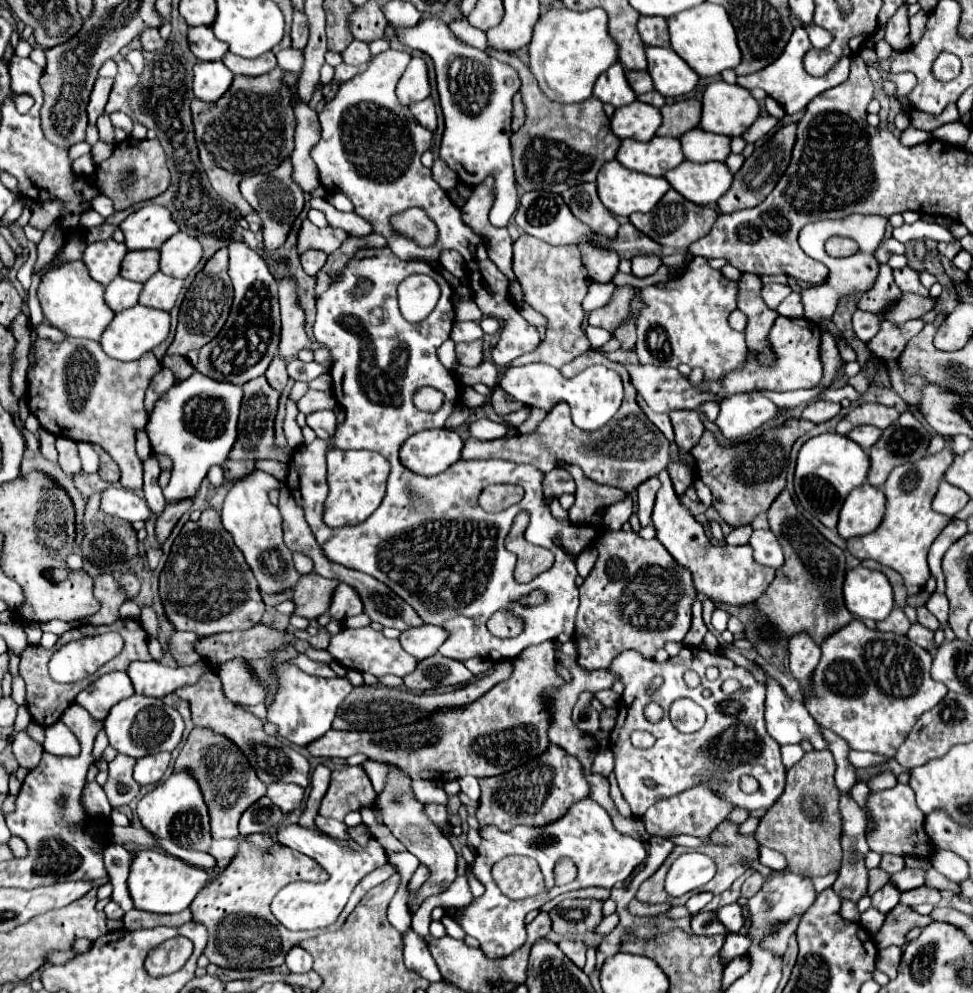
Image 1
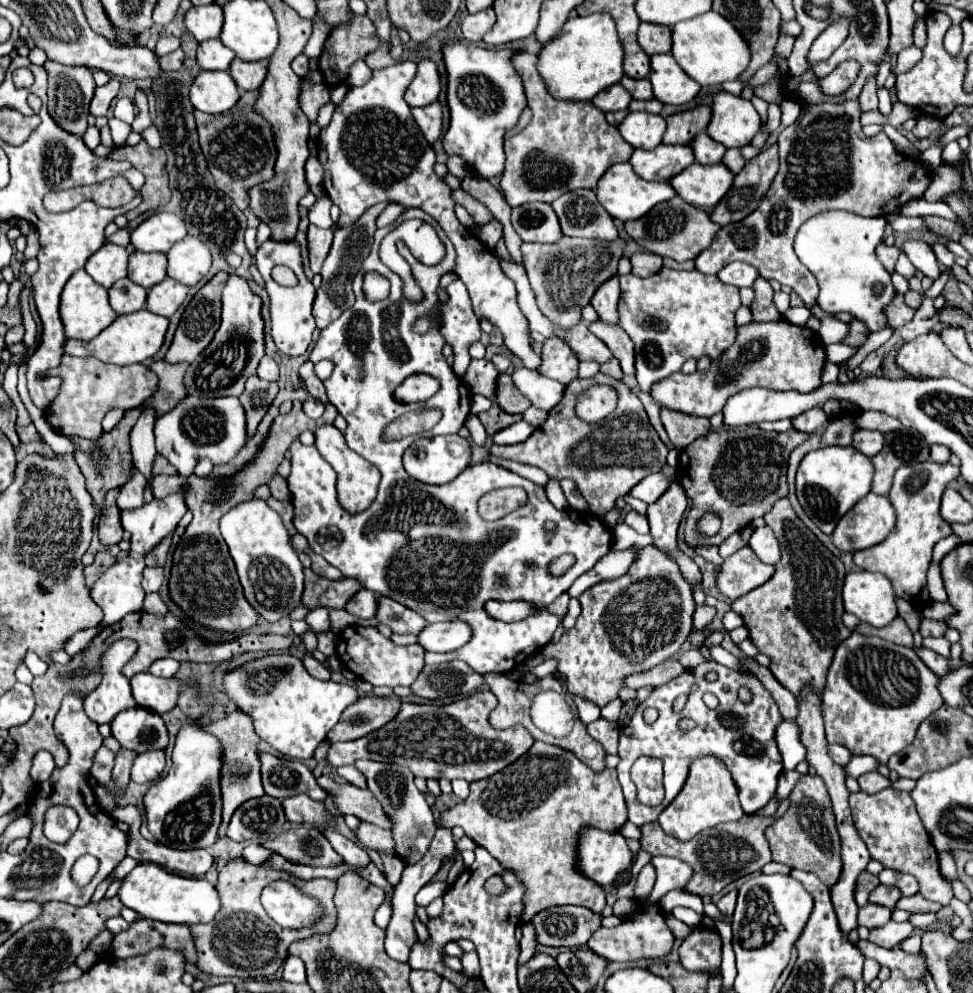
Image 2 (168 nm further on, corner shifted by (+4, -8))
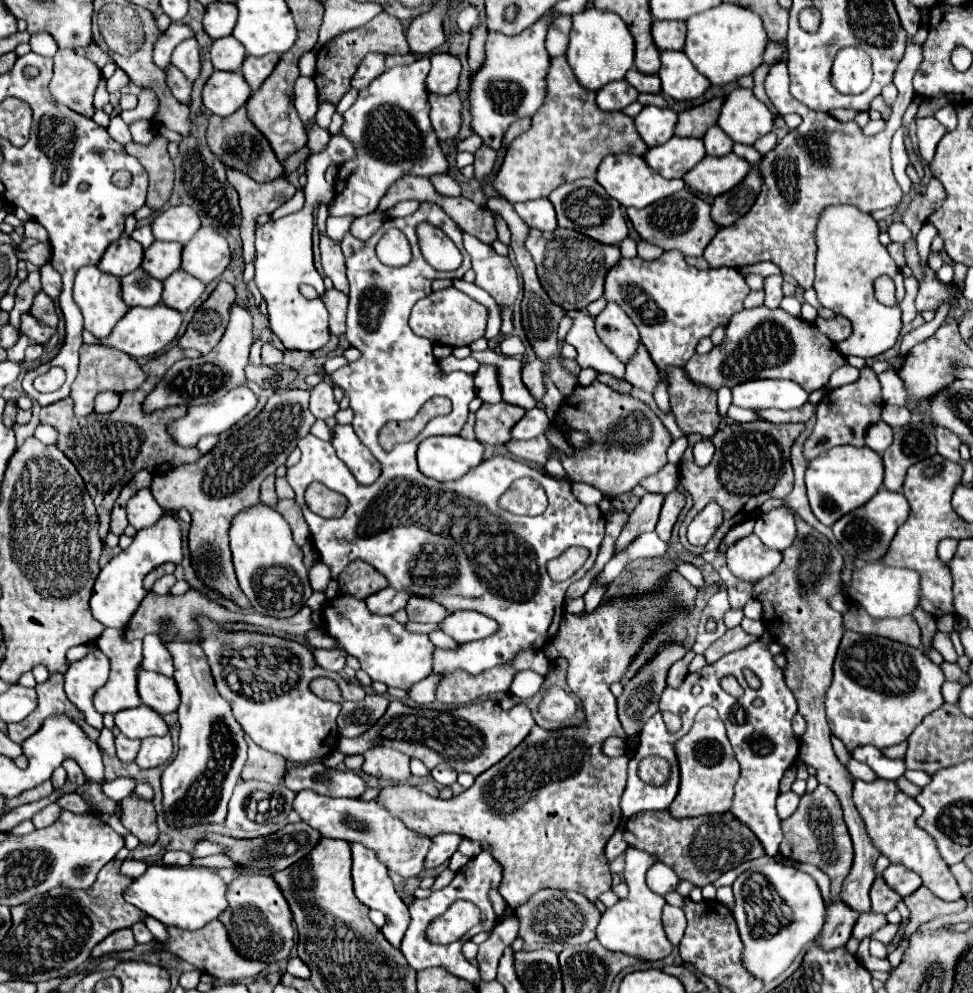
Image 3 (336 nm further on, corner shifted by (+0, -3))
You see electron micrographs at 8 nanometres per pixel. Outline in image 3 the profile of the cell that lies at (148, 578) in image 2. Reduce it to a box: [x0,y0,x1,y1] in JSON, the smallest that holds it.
[152,574,176,594]

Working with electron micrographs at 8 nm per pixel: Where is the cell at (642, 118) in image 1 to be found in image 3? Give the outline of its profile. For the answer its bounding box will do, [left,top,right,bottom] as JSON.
[634,106,678,146]

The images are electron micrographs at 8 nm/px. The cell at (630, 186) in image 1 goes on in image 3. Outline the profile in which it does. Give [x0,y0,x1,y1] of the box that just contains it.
[596,154,684,208]

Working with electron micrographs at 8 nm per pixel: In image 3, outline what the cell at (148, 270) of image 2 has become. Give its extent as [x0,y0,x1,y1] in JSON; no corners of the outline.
[142,242,182,280]

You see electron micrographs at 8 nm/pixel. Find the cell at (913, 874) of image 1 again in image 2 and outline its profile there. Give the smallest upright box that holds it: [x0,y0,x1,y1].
[870,885,900,909]

